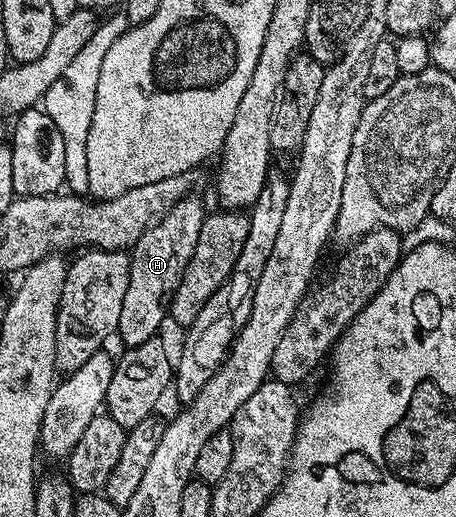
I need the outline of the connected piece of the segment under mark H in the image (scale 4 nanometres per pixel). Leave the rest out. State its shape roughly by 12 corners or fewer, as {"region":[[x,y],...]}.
{"region":[[187,196],[129,251],[117,337],[159,333],[207,207]]}

